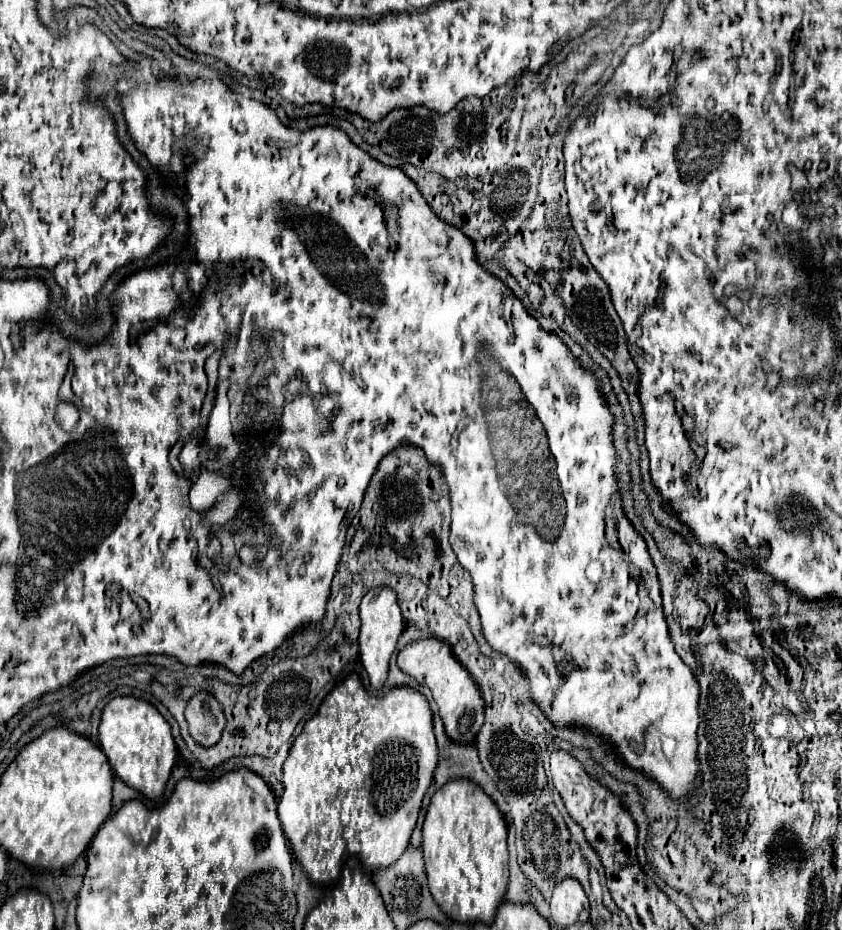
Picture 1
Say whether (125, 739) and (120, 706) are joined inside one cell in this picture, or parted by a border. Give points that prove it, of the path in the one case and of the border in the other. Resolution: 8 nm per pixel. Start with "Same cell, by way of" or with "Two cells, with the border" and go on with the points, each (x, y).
Same cell, by way of (127, 722)

